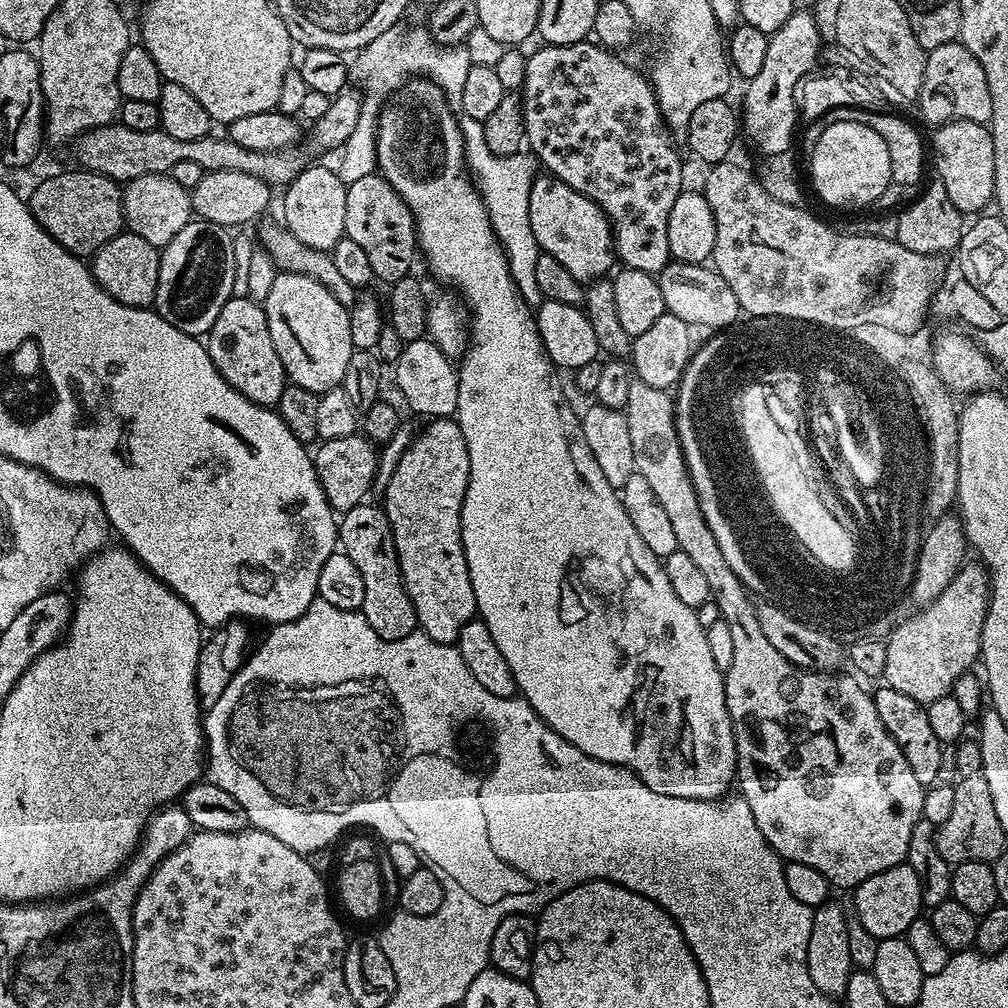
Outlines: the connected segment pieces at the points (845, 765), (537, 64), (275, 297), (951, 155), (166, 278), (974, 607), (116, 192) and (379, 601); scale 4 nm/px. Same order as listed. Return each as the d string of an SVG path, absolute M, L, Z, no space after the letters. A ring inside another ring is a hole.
M633 378L630 382L630 391L626 398L626 406L623 408L626 425L630 430L631 449L634 452L633 466L635 472L642 474L646 478L650 488L654 490L654 496L658 498L658 504L666 510L670 517L670 523L674 529L676 547L679 551L690 554L692 561L702 569L702 574L706 577L706 582L710 585L712 599L718 602L720 614L730 626L730 634L734 641L734 659L730 662L727 672L724 673L724 693L726 694L726 706L732 719L732 733L736 739L736 778L739 795L746 798L746 806L750 806L750 814L754 814L754 822L758 822L758 830L762 830L762 838L766 838L773 850L780 855L785 862L792 861L801 863L805 866L812 866L818 873L825 876L829 885L840 888L855 889L856 885L866 882L874 874L878 874L887 868L893 868L905 863L910 850L910 834L914 834L914 826L922 818L922 802L926 791L925 785L914 778L914 770L910 770L906 758L902 758L902 750L898 750L898 742L890 738L886 726L882 726L882 718L878 718L878 710L874 710L874 702L869 689L864 689L859 684L861 681L855 675L840 676L836 672L812 672L808 668L800 668L797 664L792 664L774 646L770 646L766 634L762 634L762 625L758 622L758 608L754 603L751 604L750 593L744 587L742 581L734 574L729 563L726 562L725 555L722 554L718 541L714 538L714 533L707 525L706 518L702 514L702 506L699 505L698 494L695 492L694 482L688 472L688 464L683 457L684 448L680 444L679 430L676 428L676 405L671 391L646 386L646 382Z
M581 42L579 44L544 44L536 53L531 53L526 62L526 78L522 89L522 103L524 105L524 135L531 155L535 156L541 165L549 168L555 179L566 182L578 194L586 194L586 198L598 205L612 223L612 239L616 246L619 263L626 268L642 270L657 274L672 260L670 254L670 238L668 237L668 223L670 210L674 210L674 202L678 202L680 193L685 191L684 164L680 161L680 152L671 140L670 129L664 122L664 115L660 113L660 104L656 101L656 90L652 81L636 68L631 68L624 60L619 60L615 51L609 50L596 42Z
M281 270L277 271L270 294L266 295L262 303L266 314L266 326L270 326L270 338L274 342L274 350L278 350L278 358L282 358L285 377L291 383L317 394L341 387L346 374L346 365L350 363L354 351L350 338L349 309L344 308L322 282L306 274Z
M952 120L941 124L930 136L930 156L936 159L935 175L946 186L950 202L965 214L980 214L993 203L994 194L994 142L987 127L969 120Z
M193 218L161 251L154 310L187 336L207 337L222 306L233 295L236 262L233 237L221 224Z
M965 563L960 573L954 578L954 582L950 582L950 586L946 586L946 590L942 590L942 594L938 598L934 598L934 602L923 605L909 620L901 619L895 628L886 637L886 666L884 667L883 683L889 688L900 691L901 694L910 694L910 698L917 700L919 704L927 706L930 702L934 702L934 698L942 698L949 695L954 686L954 682L958 682L958 678L962 678L962 674L966 674L973 667L972 663L980 660L980 643L982 642L982 626L986 622L986 614L988 613L988 602L990 599L990 576L987 571L979 563Z
M75 170L48 176L27 197L28 208L42 226L66 249L81 258L91 258L110 238L120 235L125 227L124 194L117 181L97 172Z
M379 503L359 504L339 517L338 548L346 554L346 558L350 558L350 562L354 562L354 566L358 566L358 574L362 574L364 597L359 611L364 613L366 622L370 622L374 634L383 640L401 640L417 631L414 606L402 582L392 527Z

